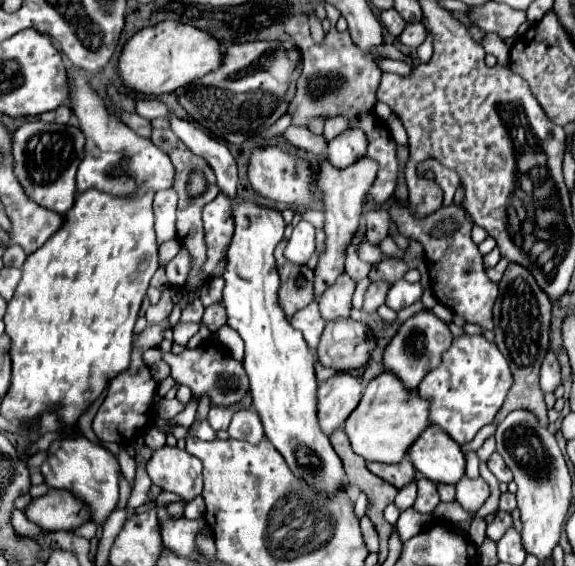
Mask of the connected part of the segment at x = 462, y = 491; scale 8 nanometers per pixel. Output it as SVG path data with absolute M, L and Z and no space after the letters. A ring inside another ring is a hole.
M462 477L456 483L456 501L460 501L466 511L478 511L488 497L490 497L490 487L482 477L478 479Z

